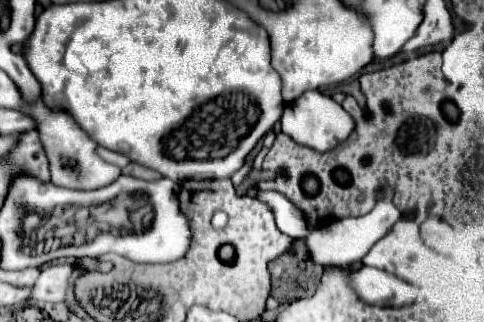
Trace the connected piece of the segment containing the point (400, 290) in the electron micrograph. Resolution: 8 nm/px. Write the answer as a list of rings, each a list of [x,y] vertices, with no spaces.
[[[362,266],[350,274],[350,286],[366,304],[404,306],[414,302],[416,290],[404,280],[370,266]]]

